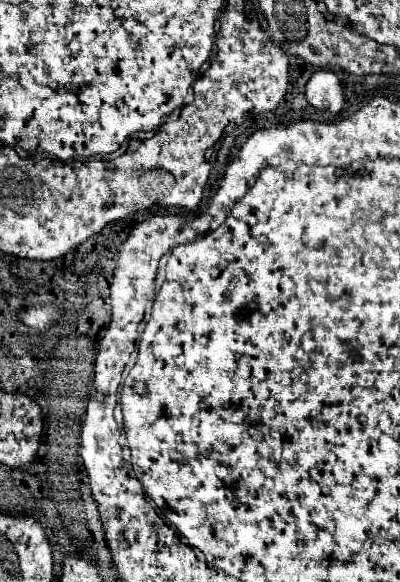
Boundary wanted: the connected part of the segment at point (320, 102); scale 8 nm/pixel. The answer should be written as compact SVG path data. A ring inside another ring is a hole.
M318 71L306 83L306 101L318 109L328 109L338 113L344 103L344 93L340 87L340 79L332 71Z

